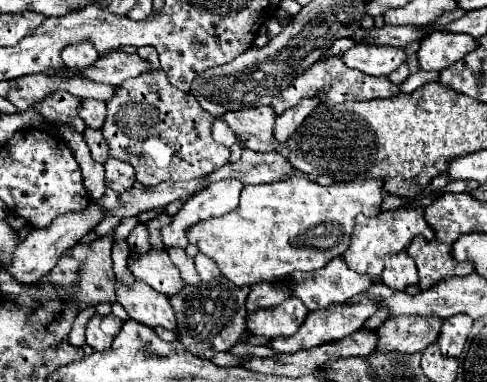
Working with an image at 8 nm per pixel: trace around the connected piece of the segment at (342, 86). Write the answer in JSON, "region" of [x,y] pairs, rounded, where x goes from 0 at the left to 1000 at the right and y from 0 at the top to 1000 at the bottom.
{"region":[[[686,144],[669,160],[649,160],[641,175],[632,175],[632,186],[612,196],[575,243],[575,254],[567,254],[559,264],[559,285],[567,291],[567,301],[579,301],[591,280],[604,280],[616,259],[632,259],[632,254],[657,254],[661,270],[706,270],[706,264],[797,259],[797,254],[813,254],[817,243],[821,243],[821,233],[809,217],[801,217],[797,202],[764,202],[764,196],[747,196],[743,186],[706,175],[706,160],[698,154],[698,144]]]}

